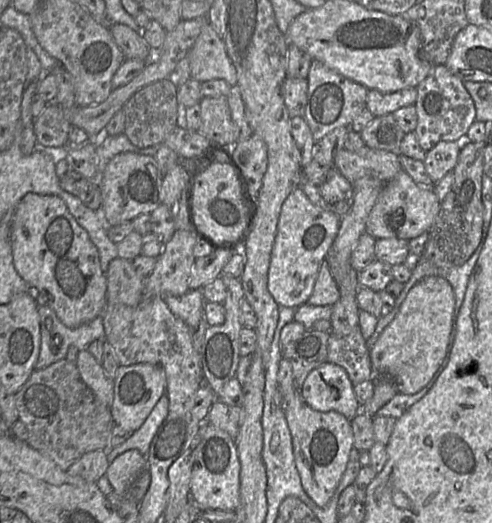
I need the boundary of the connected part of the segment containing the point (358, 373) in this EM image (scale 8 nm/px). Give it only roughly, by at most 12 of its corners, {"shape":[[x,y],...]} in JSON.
{"shape":[[359,325],[330,333],[328,362],[352,385],[373,381],[369,349]]}

